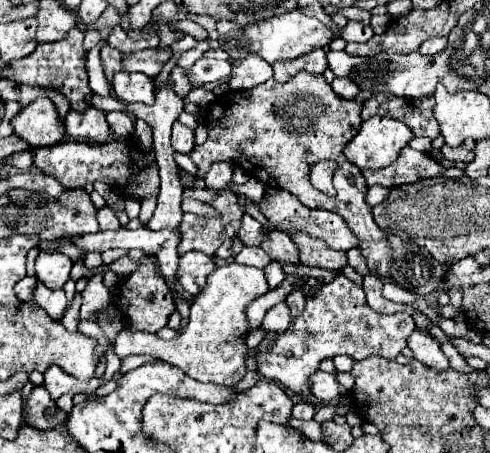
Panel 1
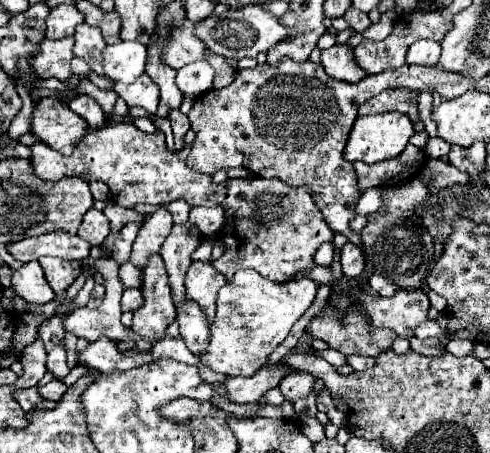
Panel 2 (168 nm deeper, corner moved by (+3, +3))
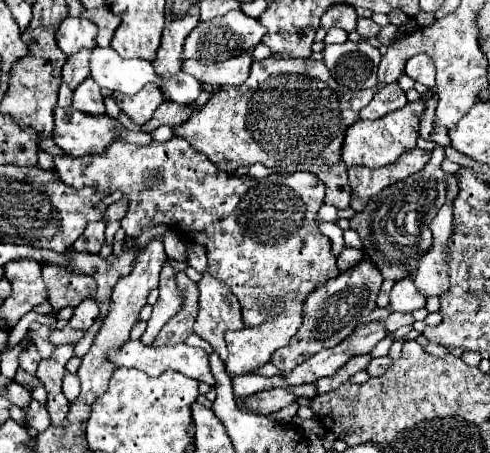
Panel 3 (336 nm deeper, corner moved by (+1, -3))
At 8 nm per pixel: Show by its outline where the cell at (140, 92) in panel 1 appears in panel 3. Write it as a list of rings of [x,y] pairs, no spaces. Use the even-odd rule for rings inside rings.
[[[153,84],[143,86],[133,96],[113,92],[113,98],[117,100],[119,108],[139,126],[143,126],[143,122],[149,122],[149,118],[153,118],[153,112],[157,110],[157,106],[163,102],[163,94],[161,94],[159,86],[153,86]]]

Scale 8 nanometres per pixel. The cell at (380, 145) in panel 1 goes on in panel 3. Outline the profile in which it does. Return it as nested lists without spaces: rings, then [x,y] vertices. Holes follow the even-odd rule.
[[[409,102],[409,106],[387,114],[381,120],[357,120],[353,126],[347,128],[345,142],[343,142],[343,162],[347,166],[367,166],[367,168],[381,168],[385,164],[397,162],[401,154],[415,148],[419,138],[419,118],[423,114],[423,102]]]

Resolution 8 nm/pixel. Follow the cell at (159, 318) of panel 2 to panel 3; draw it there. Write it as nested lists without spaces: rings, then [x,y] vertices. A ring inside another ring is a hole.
[[[165,262],[163,270],[161,270],[161,282],[159,282],[159,300],[153,306],[153,314],[147,322],[147,330],[141,336],[141,342],[151,346],[155,342],[159,330],[167,324],[169,318],[173,318],[173,314],[177,314],[181,304],[183,304],[183,300],[175,286],[175,270],[171,268],[169,262]]]

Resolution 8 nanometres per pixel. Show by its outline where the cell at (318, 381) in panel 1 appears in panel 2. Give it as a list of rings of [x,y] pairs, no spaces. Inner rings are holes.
[[[295,372],[281,380],[279,390],[285,396],[285,400],[295,402],[297,398],[305,398],[311,392],[313,384],[315,384],[315,376],[311,376],[309,372]]]

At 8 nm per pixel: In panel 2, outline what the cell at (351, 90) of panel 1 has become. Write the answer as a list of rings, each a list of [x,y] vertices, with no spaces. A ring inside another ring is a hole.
[[[335,44],[329,50],[321,50],[321,64],[329,76],[343,82],[359,82],[367,76],[367,72],[357,64],[353,56],[353,48],[345,44]]]

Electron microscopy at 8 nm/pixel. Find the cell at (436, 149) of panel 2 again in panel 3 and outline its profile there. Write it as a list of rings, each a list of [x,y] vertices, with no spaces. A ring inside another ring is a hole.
[[[417,54],[407,60],[405,74],[413,78],[415,82],[421,82],[435,90],[435,70],[433,70],[433,60],[427,54]]]

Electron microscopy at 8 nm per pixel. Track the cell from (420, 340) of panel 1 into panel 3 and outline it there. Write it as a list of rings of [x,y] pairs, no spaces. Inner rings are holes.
[[[403,278],[395,282],[391,290],[391,312],[401,312],[401,314],[413,314],[419,308],[425,308],[425,298],[417,292],[413,278]]]

